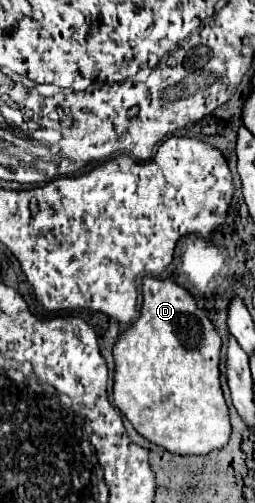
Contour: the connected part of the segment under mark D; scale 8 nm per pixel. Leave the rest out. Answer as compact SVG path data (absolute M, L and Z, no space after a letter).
M144 278L142 290L144 304L140 318L114 346L114 404L132 422L138 434L170 454L208 456L214 450L222 450L232 434L230 412L220 386L222 338L208 316L196 306L190 292L182 286L170 280Z

